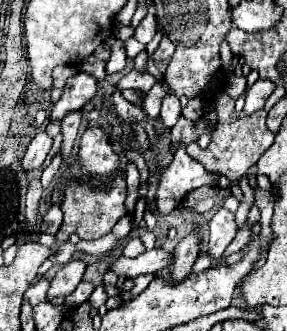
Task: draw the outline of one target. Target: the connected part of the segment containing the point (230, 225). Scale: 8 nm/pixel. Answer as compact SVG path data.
M218 209L210 221L210 257L220 259L238 231L234 213Z

